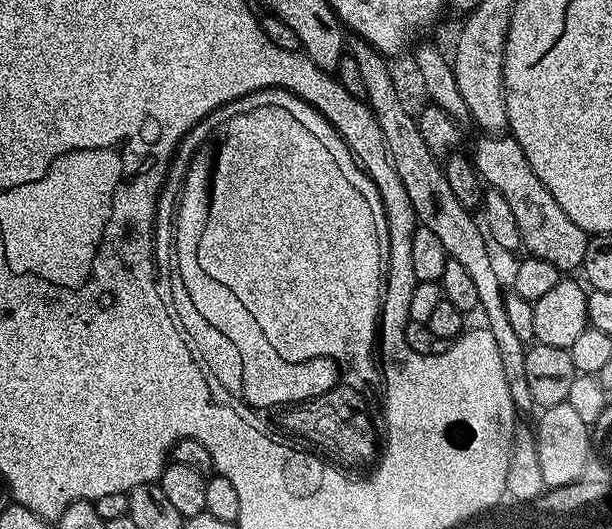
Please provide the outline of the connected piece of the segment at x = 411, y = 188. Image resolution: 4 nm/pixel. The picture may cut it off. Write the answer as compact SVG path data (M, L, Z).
M349 34L346 39L346 51L358 65L363 84L366 85L366 102L378 121L378 129L382 129L382 137L386 141L386 149L390 153L390 161L394 161L394 169L398 169L398 177L402 177L402 185L406 185L406 194L410 197L410 205L414 205L414 213L419 226L430 229L430 233L442 241L442 249L446 249L448 258L463 265L466 273L478 288L479 310L484 311L486 329L494 333L494 341L498 345L498 353L502 353L502 369L506 372L506 383L510 385L510 397L521 413L533 413L537 410L534 397L531 396L530 384L526 381L526 345L514 333L509 318L506 317L504 296L506 287L500 284L500 275L496 272L496 263L488 252L489 240L471 210L454 197L454 189L450 189L450 181L446 181L444 164L437 161L430 147L422 137L422 129L418 129L418 121L413 112L408 112L404 99L400 96L400 87L392 76L389 60L374 45L370 45L362 37Z

